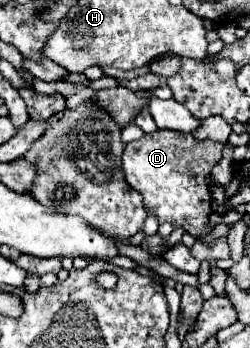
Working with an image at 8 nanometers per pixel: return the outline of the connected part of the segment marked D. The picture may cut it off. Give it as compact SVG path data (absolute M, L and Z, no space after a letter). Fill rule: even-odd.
M158 129L156 133L144 135L140 141L132 141L122 155L122 169L126 181L144 195L144 209L156 215L158 223L170 223L182 227L196 239L212 233L210 215L210 169L222 159L222 149L228 143L220 141L196 141L190 133L174 133L170 129Z

